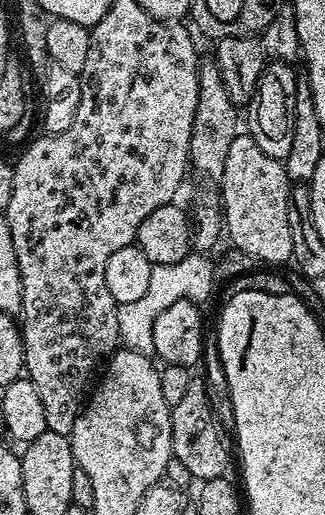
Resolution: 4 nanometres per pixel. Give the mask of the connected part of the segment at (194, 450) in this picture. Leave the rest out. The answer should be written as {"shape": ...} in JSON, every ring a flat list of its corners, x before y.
{"shape":[[198,378,191,379,184,398,170,409,170,450,173,459,188,469,188,474,195,481,205,482,226,476,232,456,232,436,222,429,220,421,214,417,214,408,210,405,210,396]]}

